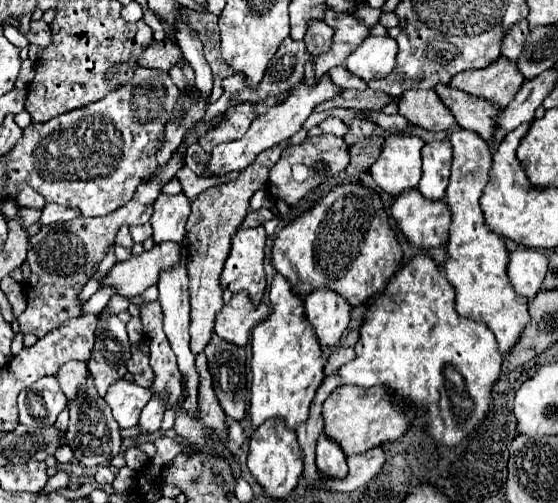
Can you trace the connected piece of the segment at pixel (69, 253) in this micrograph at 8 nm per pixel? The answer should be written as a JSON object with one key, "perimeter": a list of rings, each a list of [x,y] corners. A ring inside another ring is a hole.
{"perimeter":[[[174,153],[172,159],[166,163],[166,167],[160,167],[148,183],[142,183],[136,189],[136,195],[120,209],[112,211],[104,217],[78,217],[66,223],[56,225],[44,225],[32,239],[28,247],[28,265],[32,269],[32,275],[26,281],[26,299],[28,307],[18,317],[20,331],[32,333],[38,339],[50,333],[52,329],[60,327],[62,323],[80,317],[82,315],[82,301],[80,291],[86,285],[86,281],[96,273],[98,263],[106,255],[108,247],[114,243],[114,235],[118,233],[120,225],[138,225],[146,223],[152,217],[152,205],[158,199],[162,187],[174,177],[174,173],[184,165],[184,157],[180,153]]]}

